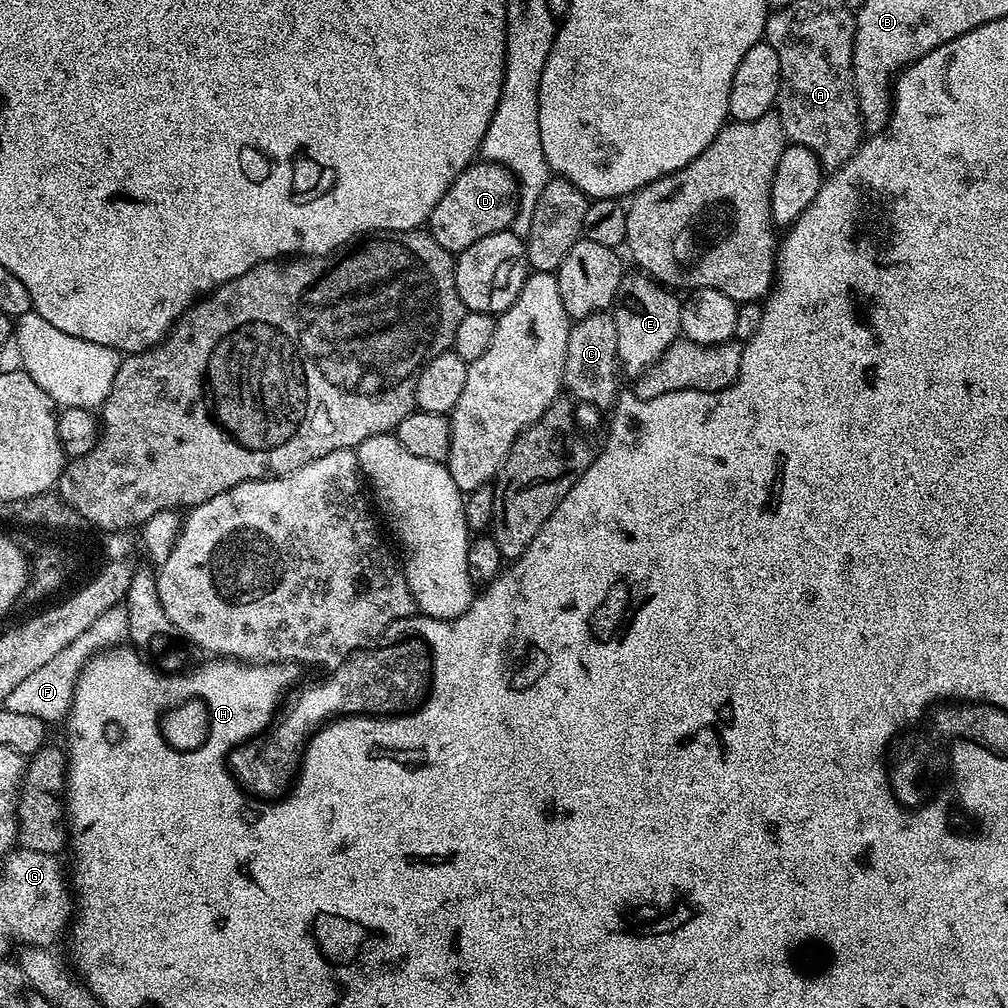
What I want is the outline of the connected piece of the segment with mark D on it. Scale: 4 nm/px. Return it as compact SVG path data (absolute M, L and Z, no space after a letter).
M473 162L465 172L458 174L458 178L454 178L450 190L446 190L442 198L438 198L438 206L434 206L434 210L428 216L426 230L432 235L434 242L442 246L442 250L458 254L466 250L466 246L474 246L478 238L486 238L486 234L511 229L512 220L516 215L518 215L518 185L515 176L500 164Z

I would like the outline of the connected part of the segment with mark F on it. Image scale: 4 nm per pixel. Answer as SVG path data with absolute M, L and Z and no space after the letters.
M119 604L110 607L94 620L94 624L87 628L83 634L74 638L61 653L46 662L41 669L34 670L23 682L18 682L3 702L4 707L10 712L30 714L44 720L48 724L54 721L63 721L69 706L72 705L73 690L76 688L78 677L87 667L87 663L96 655L108 648L121 647L129 636L129 612L125 605Z

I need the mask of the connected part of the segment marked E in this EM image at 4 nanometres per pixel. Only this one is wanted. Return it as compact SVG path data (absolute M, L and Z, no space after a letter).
M632 270L620 280L619 299L624 308L617 307L614 315L618 326L618 360L632 378L642 375L681 335L681 297L673 289L656 283L651 276Z

